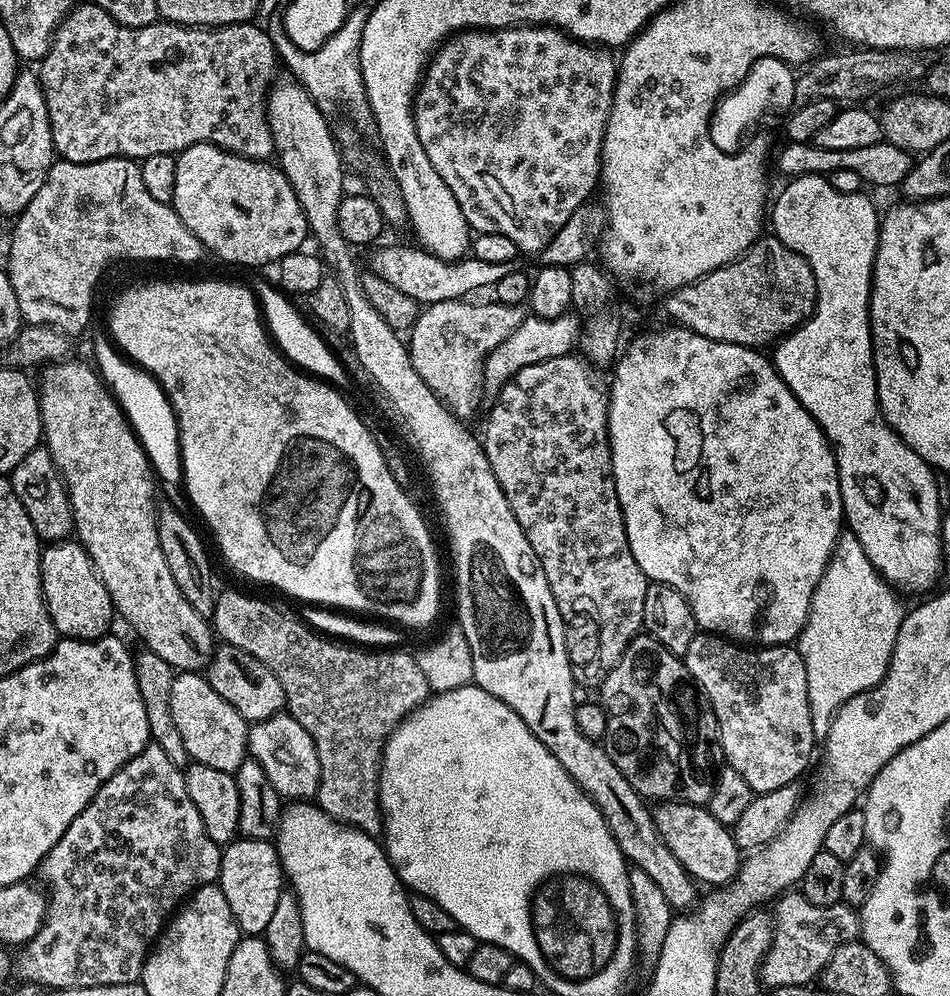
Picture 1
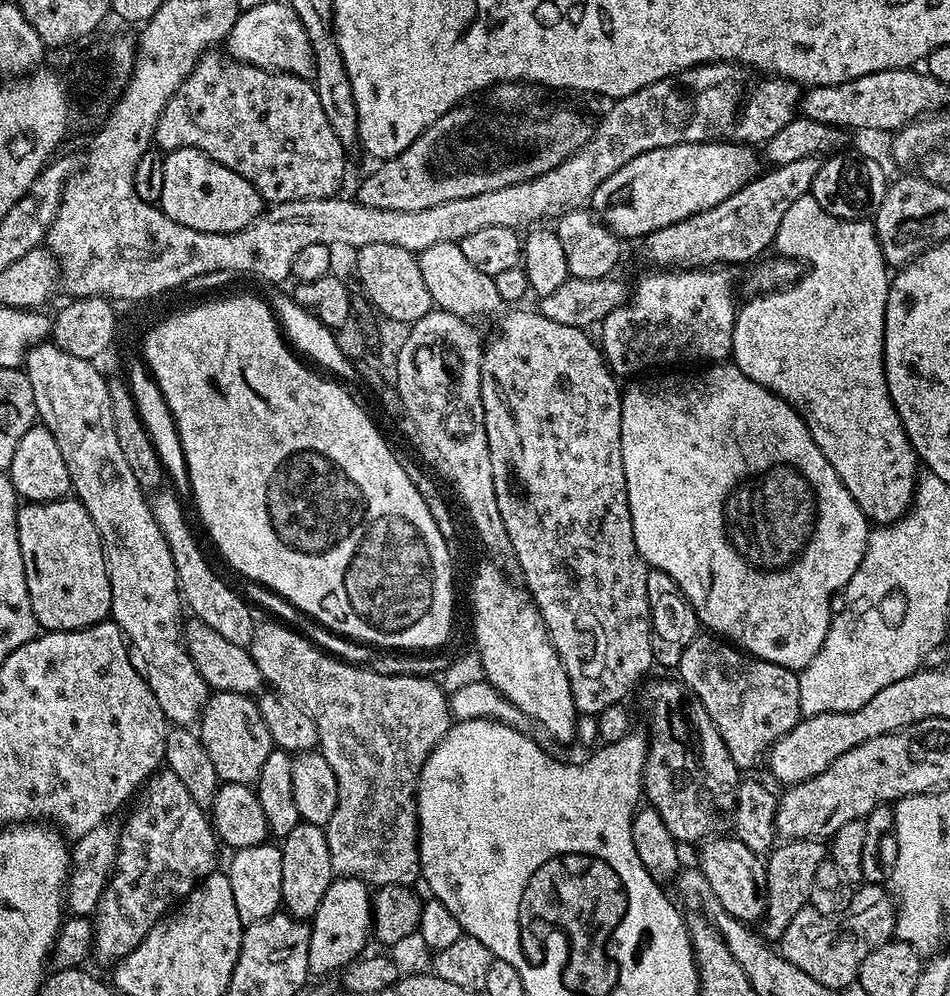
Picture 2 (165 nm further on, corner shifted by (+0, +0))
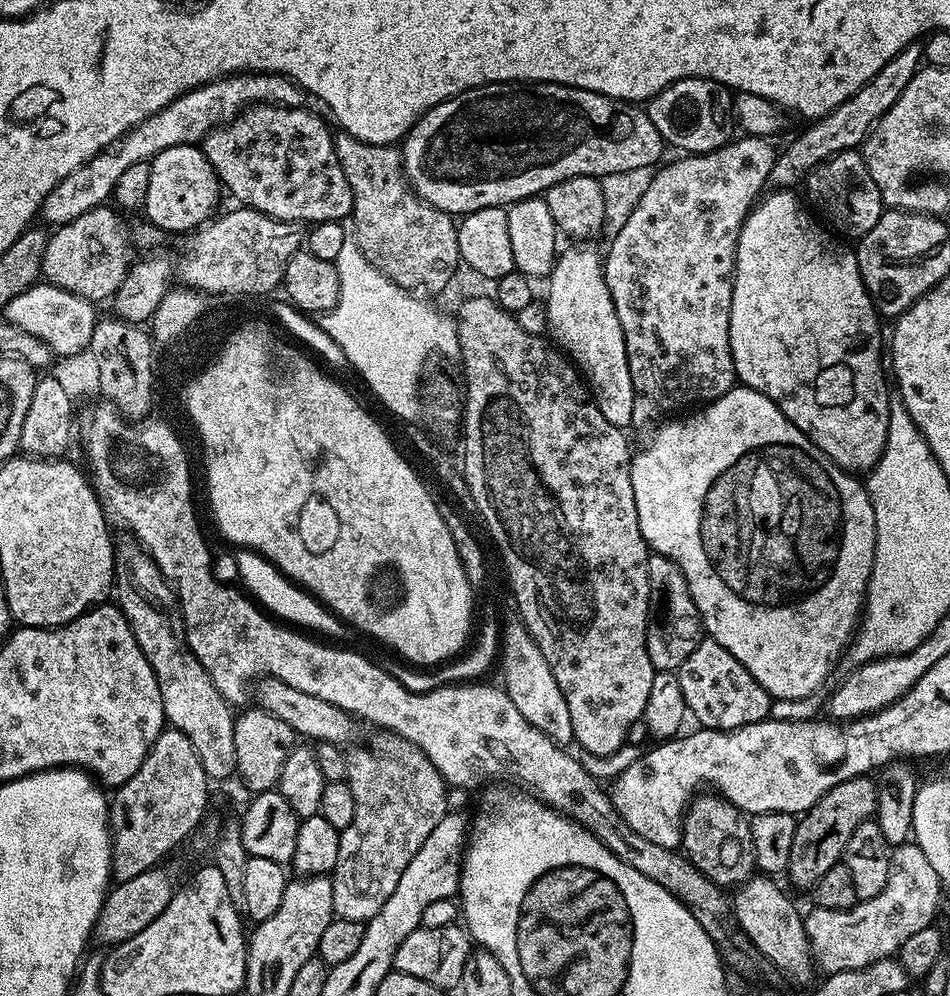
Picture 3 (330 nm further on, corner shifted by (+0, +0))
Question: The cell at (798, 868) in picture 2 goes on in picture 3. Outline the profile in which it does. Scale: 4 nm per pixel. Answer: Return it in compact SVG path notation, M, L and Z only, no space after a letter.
M871 775L855 776L852 780L834 786L826 795L796 821L794 846L790 846L790 862L786 873L800 888L811 889L835 864L841 863L846 842L864 820L876 815L878 784Z

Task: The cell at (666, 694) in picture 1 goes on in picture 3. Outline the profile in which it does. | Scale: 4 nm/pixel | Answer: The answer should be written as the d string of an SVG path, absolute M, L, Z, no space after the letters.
M700 794L684 813L682 852L702 875L718 887L735 889L757 871L749 817L719 794Z

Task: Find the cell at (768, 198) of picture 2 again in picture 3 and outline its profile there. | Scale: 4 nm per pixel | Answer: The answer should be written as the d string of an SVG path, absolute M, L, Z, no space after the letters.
M916 42L907 44L897 56L886 62L886 66L882 66L882 70L878 70L878 74L874 74L874 78L870 78L870 82L866 82L853 96L846 98L846 102L842 102L819 120L811 121L805 132L798 133L785 146L784 152L782 148L774 162L771 183L776 186L796 186L792 185L796 183L799 185L819 164L826 163L832 156L838 155L839 152L859 149L873 126L884 117L886 110L890 110L890 106L898 102L902 90L910 86L910 78L914 78L921 64L921 45Z

